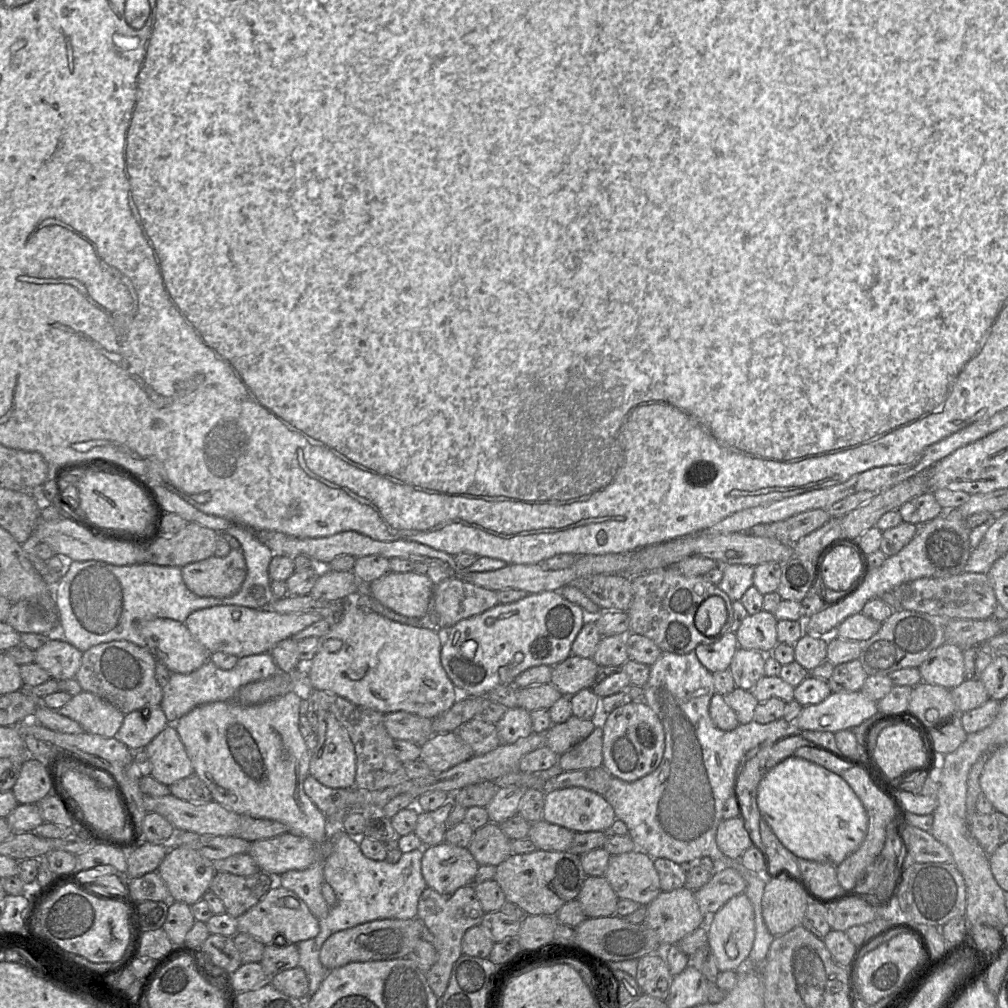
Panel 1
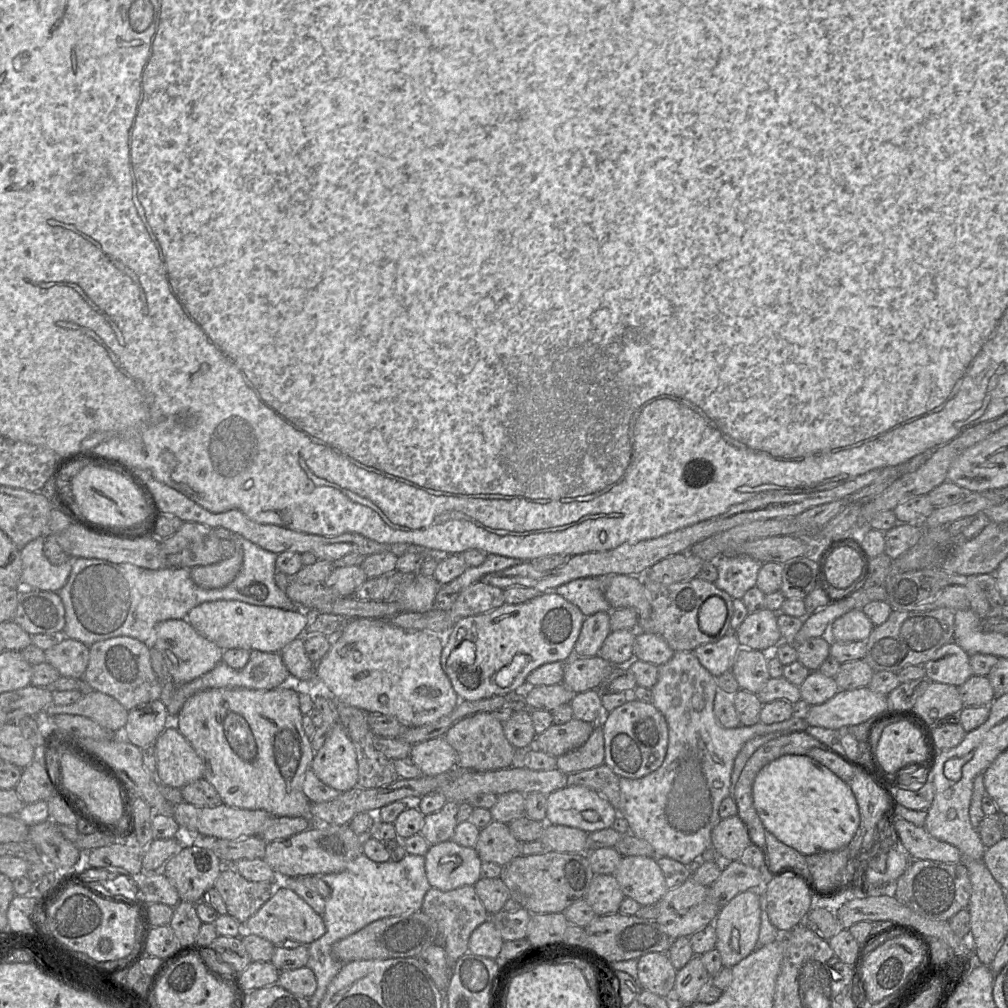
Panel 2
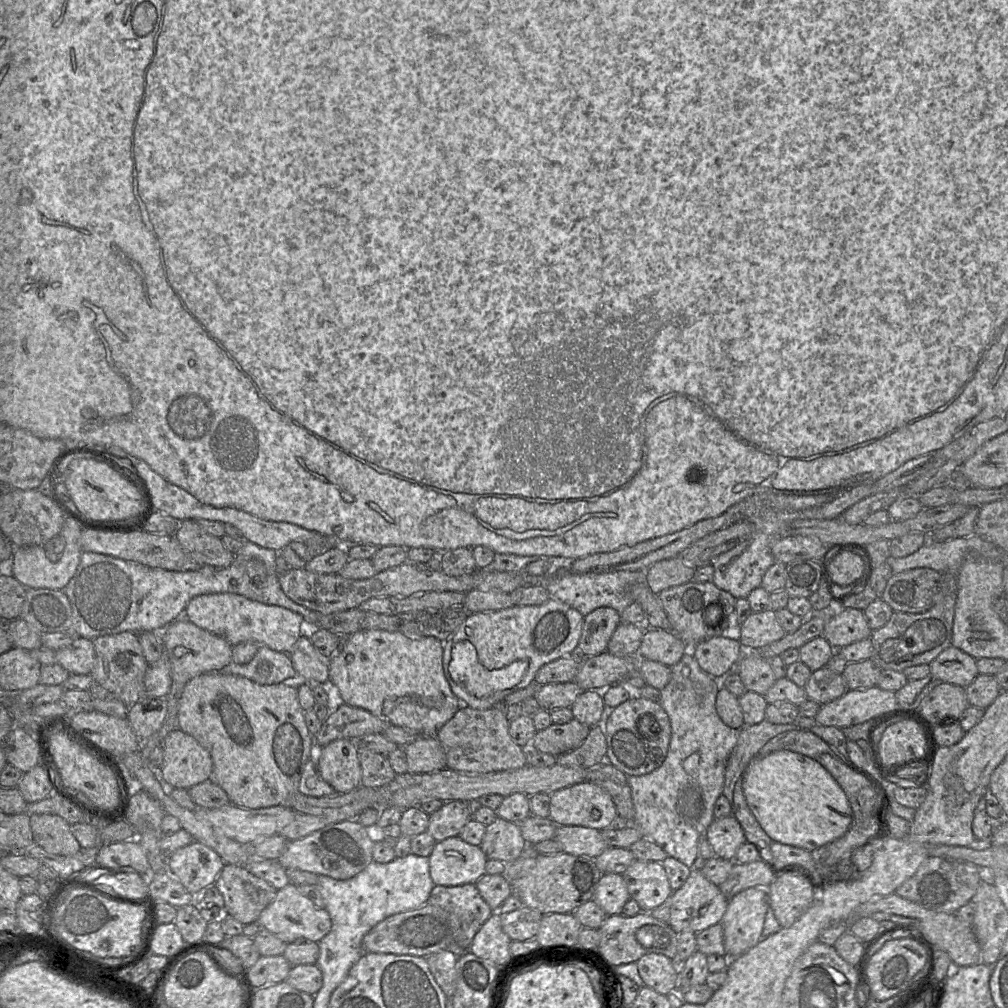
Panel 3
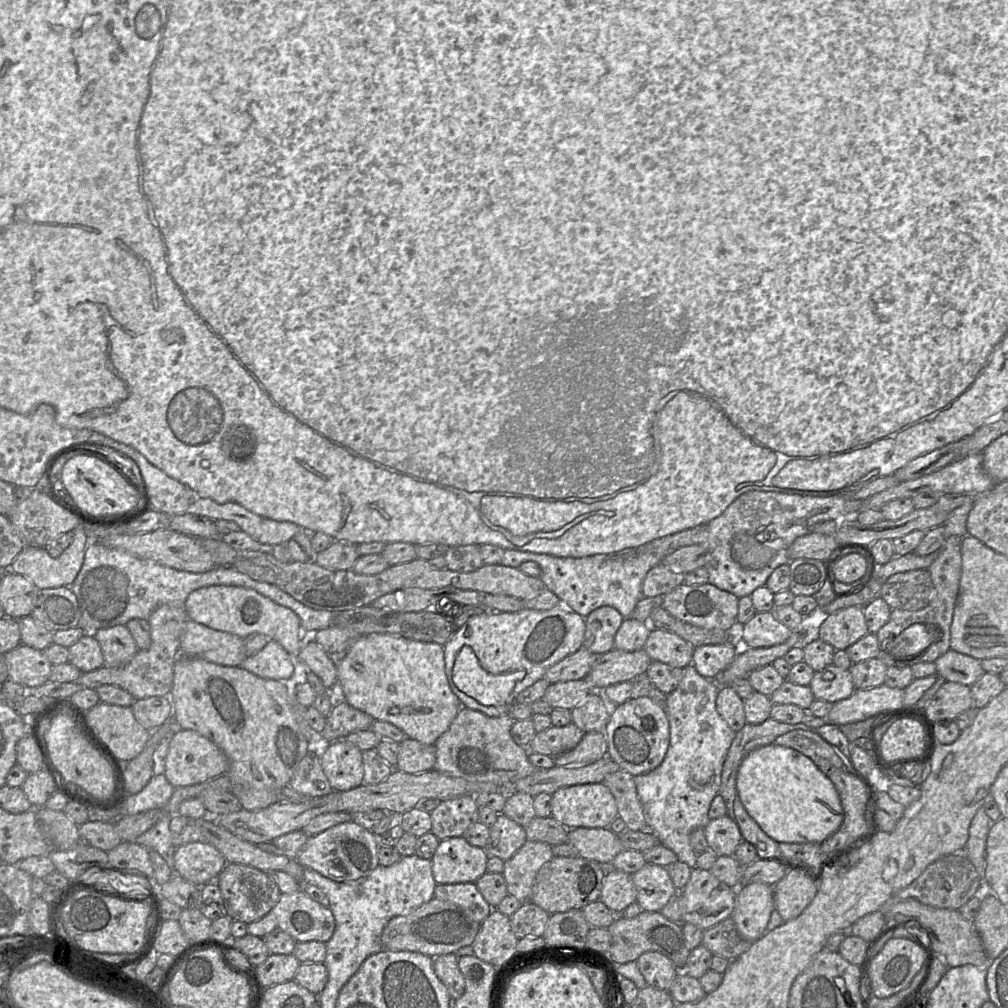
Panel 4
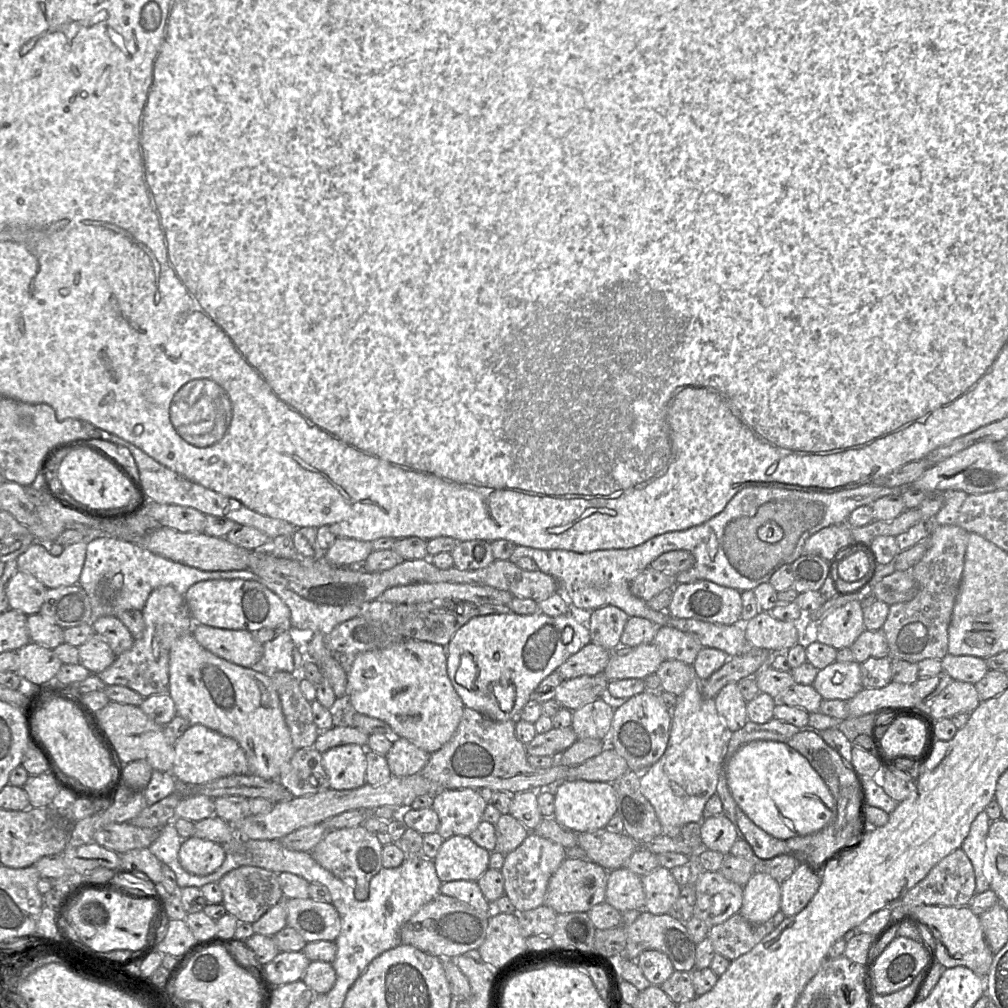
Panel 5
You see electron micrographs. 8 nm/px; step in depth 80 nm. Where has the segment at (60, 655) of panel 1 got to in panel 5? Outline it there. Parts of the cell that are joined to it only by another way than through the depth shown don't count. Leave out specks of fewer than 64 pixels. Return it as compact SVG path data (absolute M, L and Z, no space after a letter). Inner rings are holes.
M93 635L77 649L79 664L92 674L99 674L104 671L117 658L108 643L97 635Z

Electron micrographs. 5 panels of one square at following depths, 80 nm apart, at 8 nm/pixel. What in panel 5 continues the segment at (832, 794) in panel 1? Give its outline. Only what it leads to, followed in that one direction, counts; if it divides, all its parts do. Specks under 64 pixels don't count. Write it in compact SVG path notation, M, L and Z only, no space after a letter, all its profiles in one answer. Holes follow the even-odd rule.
M758 740L745 744L726 763L726 779L732 797L747 817L781 840L813 834L836 815L836 801L824 780L787 743Z

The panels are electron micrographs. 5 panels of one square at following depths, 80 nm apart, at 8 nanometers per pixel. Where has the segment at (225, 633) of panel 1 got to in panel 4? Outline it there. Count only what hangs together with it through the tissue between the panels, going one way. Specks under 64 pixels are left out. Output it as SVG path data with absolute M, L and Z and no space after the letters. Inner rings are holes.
M212 585L192 591L184 604L190 620L214 630L228 632L244 639L250 634L263 634L278 642L292 657L296 658L302 648L299 628L305 631L300 619L290 608L279 605L257 591L239 586Z

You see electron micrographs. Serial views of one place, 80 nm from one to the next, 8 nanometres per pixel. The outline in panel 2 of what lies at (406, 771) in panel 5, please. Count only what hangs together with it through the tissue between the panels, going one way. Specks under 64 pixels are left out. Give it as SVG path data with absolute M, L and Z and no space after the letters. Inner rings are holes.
M444 736L412 745L409 758L422 776L436 776L457 767L457 754Z

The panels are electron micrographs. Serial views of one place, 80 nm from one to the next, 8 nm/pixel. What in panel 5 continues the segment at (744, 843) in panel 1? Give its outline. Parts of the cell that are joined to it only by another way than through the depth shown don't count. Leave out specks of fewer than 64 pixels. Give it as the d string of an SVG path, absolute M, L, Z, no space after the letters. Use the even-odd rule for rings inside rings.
M715 815L701 821L703 848L730 855L738 834L733 823L724 815Z

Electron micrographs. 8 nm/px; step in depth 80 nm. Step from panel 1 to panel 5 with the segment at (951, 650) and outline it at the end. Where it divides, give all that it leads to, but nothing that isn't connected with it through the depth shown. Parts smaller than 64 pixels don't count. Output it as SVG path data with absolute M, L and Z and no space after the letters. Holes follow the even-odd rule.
M946 654L941 659L942 669L955 681L976 684L989 671L986 659L975 656Z

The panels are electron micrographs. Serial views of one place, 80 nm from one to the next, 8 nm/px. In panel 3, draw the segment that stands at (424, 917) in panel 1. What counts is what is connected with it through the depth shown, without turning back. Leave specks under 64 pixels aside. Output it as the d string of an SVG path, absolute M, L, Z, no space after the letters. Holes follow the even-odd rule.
M475 884L435 885L428 904L442 908L450 915L453 941L466 950L477 931L494 912L483 900Z

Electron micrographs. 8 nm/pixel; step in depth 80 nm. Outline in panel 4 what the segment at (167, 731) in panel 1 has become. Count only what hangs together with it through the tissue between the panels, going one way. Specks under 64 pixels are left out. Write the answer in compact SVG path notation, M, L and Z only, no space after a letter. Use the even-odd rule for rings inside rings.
M176 728L169 744L164 775L176 788L200 784L224 775L229 770L229 761L223 751L212 741L194 730Z

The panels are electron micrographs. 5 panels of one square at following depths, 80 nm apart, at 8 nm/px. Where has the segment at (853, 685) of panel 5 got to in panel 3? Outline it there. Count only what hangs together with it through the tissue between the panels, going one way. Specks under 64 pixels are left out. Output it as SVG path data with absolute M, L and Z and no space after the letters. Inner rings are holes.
M822 667L811 673L804 686L808 699L823 705L841 697L848 689L842 674Z

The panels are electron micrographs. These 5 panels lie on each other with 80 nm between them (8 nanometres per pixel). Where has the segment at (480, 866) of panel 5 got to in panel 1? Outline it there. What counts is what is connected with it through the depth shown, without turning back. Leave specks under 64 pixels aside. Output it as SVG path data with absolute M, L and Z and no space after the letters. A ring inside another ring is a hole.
M440 843L422 849L421 873L429 888L439 894L452 894L460 887L474 884L474 878L480 865L467 848Z

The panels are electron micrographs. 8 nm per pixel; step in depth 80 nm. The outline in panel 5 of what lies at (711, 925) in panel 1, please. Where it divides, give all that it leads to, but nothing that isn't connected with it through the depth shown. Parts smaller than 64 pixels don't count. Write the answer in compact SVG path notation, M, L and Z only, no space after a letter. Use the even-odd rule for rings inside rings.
M756 871L743 886L739 913L755 924L765 923L780 911L781 883L769 874Z

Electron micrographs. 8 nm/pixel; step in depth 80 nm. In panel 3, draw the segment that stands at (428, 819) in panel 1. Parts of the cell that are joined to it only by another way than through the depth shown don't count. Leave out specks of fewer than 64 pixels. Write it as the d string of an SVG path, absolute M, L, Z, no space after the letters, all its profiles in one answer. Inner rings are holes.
M446 801L441 808L429 815L426 830L436 842L458 836L466 823L472 819L468 801Z

